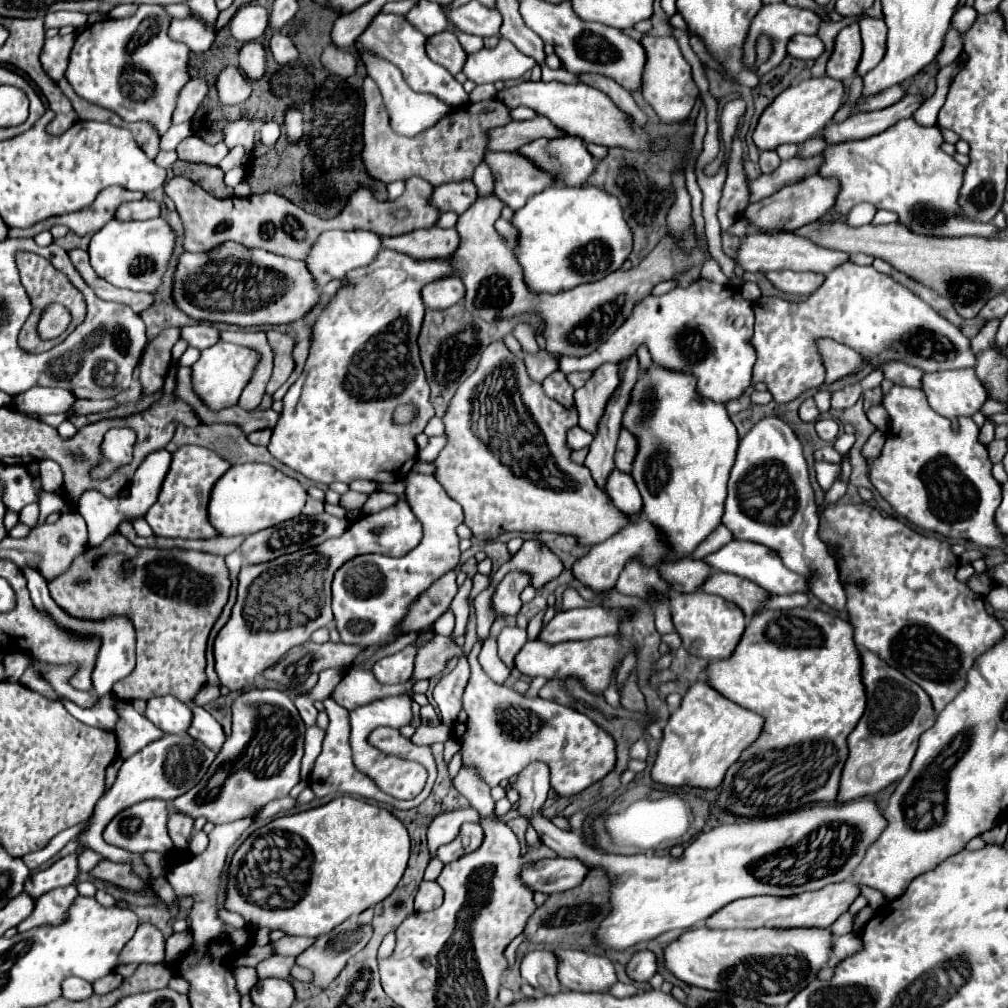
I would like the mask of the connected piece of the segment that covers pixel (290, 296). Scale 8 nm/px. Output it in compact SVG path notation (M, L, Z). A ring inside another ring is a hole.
M227 241L211 253L183 253L175 271L175 303L193 319L249 325L293 323L319 303L319 287L305 261Z

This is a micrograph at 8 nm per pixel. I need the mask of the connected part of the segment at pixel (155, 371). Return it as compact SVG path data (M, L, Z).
M167 329L159 335L159 339L155 339L158 347L152 347L152 341L148 343L141 363L143 393L153 393L161 389L163 377L167 375L167 369L172 363L172 347L179 337L181 337L179 329Z

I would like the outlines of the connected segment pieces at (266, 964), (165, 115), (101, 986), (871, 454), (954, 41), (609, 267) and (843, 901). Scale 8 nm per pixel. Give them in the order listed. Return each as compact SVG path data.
M273 955L257 965L257 973L259 973L259 979L263 979L263 977L289 977L293 965L295 965L295 957Z
M139 5L137 13L131 17L97 21L77 35L75 47L69 57L69 67L65 71L67 81L79 97L91 101L93 105L115 111L125 121L147 121L159 131L159 135L163 135L171 127L171 115L175 111L177 97L191 79L187 73L189 47L173 41L167 35L169 25L171 17L163 5Z
M111 973L99 981L95 981L95 993L109 993L113 989L117 989L121 985L121 975L119 973Z
M875 431L875 433L867 439L867 443L863 445L861 455L863 455L865 459L875 459L875 457L879 457L879 455L881 455L881 449L883 449L883 443L885 443L885 435L883 435L881 431Z
M949 29L947 37L945 37L945 45L935 61L939 63L939 67L945 67L945 65L953 63L961 53L963 53L963 35L957 33L957 29Z
M595 185L579 187L549 187L533 195L523 209L519 209L511 221L519 231L517 261L523 267L525 283L539 293L561 293L581 283L591 283L607 277L619 269L633 251L633 231L625 221L619 199Z
M853 881L832 883L815 893L799 893L795 897L747 897L725 905L719 913L711 915L705 925L711 929L737 929L737 927L829 927L839 915L847 913L851 903L859 897L859 885Z

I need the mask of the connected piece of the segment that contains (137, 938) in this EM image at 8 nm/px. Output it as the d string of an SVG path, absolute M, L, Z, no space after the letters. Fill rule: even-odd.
M141 923L119 955L119 963L163 963L165 937L151 923Z

